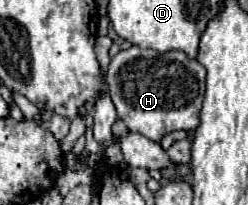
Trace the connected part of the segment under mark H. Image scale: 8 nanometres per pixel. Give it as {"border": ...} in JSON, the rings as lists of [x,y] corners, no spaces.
{"border":[[[131,46],[111,58],[107,86],[119,118],[131,132],[139,132],[153,142],[175,130],[193,132],[201,122],[205,98],[205,66],[191,60],[185,52],[171,50],[159,54],[149,48]]]}

